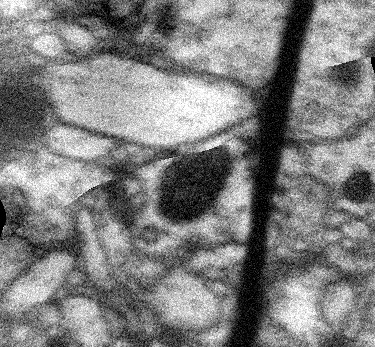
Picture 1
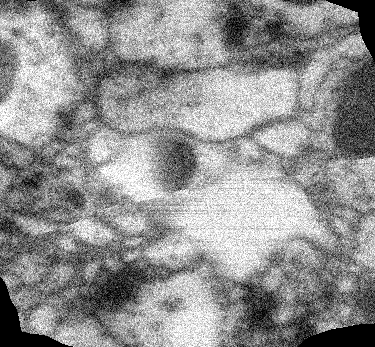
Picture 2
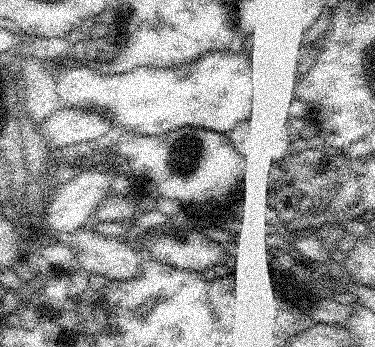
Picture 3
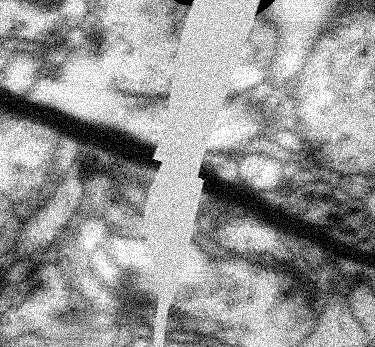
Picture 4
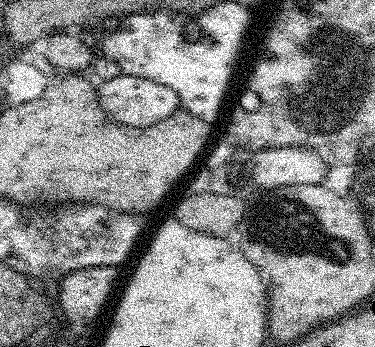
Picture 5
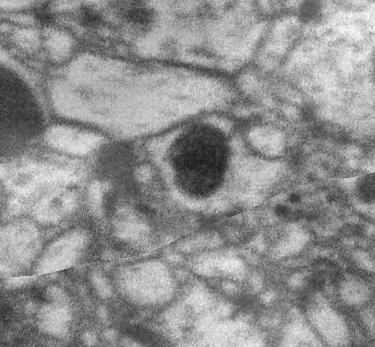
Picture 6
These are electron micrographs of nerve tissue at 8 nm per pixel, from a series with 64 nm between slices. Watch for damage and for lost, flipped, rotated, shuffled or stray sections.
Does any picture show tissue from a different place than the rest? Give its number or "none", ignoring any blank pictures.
5

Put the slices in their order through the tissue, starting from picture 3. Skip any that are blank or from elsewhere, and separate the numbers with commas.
3, 2, 4, 6, 1

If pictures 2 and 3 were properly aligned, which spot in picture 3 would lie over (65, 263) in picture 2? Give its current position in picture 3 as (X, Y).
(334, 268)

